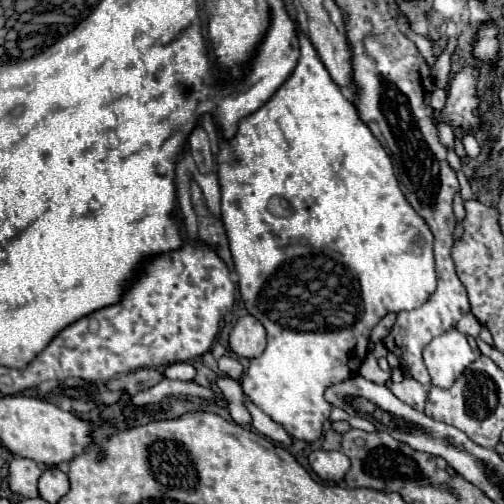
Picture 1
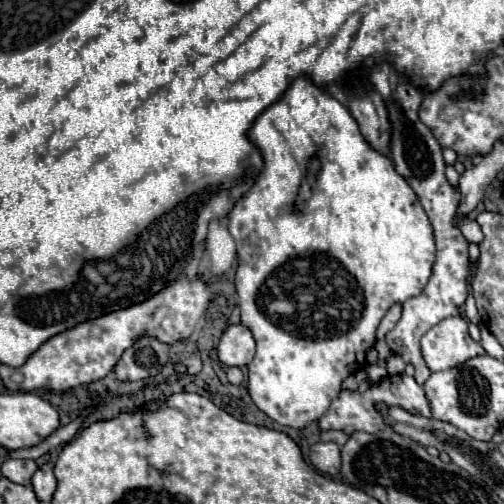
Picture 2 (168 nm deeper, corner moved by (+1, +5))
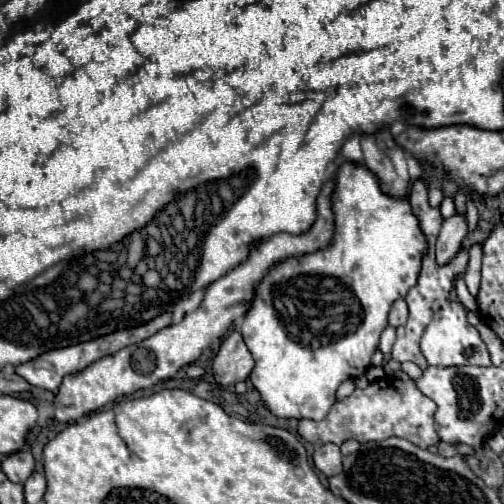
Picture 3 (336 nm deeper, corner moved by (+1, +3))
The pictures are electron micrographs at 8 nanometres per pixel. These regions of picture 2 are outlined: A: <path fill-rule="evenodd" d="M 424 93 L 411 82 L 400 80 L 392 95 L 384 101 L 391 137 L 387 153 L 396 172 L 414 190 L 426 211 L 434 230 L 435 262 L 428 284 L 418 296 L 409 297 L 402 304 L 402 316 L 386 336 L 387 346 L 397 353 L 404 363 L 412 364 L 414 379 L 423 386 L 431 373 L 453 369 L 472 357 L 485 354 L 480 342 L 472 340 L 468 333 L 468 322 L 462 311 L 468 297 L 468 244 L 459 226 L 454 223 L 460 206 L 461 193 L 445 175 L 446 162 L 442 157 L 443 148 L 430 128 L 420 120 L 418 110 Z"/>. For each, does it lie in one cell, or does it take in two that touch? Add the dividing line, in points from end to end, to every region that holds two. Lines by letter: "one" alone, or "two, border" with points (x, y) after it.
A: two, border (461, 313), (459, 312), (440, 320), (420, 339), (420, 352), (423, 361), (431, 372)

